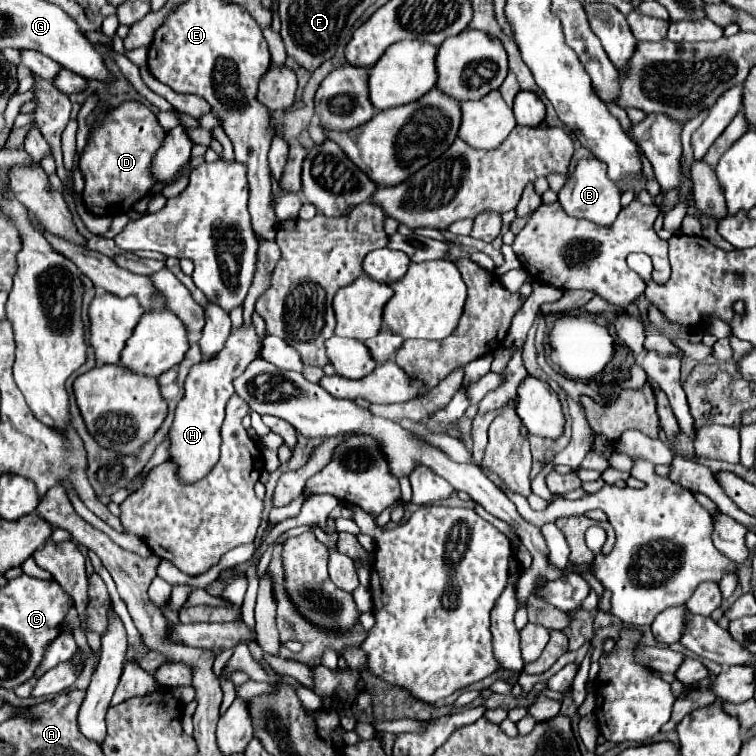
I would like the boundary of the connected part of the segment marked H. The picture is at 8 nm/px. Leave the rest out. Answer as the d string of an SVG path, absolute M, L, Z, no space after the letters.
M242 324L234 328L224 344L224 348L208 360L194 364L186 378L186 392L180 400L174 416L174 424L170 428L170 460L180 466L180 478L184 482L196 482L208 474L208 470L218 462L220 454L220 426L224 420L224 408L228 398L234 394L232 380L238 378L246 366L258 358L262 348L262 338L256 332L256 326Z

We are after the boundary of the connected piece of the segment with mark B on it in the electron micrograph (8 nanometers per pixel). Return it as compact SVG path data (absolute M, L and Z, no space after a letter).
M582 158L576 162L576 168L572 170L564 188L560 190L558 202L562 204L562 208L568 216L586 218L586 220L592 220L594 224L602 224L602 226L612 224L622 208L620 188L614 186L614 182L610 182L606 178L606 166L602 166L602 162L590 160L590 158Z

